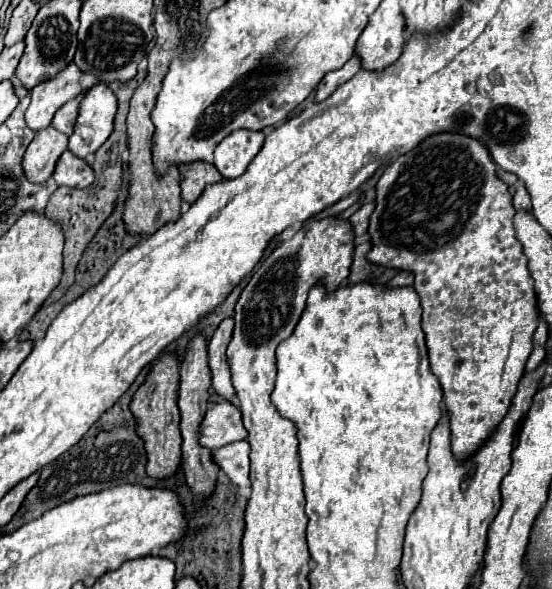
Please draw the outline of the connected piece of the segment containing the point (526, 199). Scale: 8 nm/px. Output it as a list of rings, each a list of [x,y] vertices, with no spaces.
[[[517,185],[517,191],[513,195],[513,205],[517,209],[529,209],[531,207],[531,197],[529,197],[529,191],[525,191],[523,185]]]

